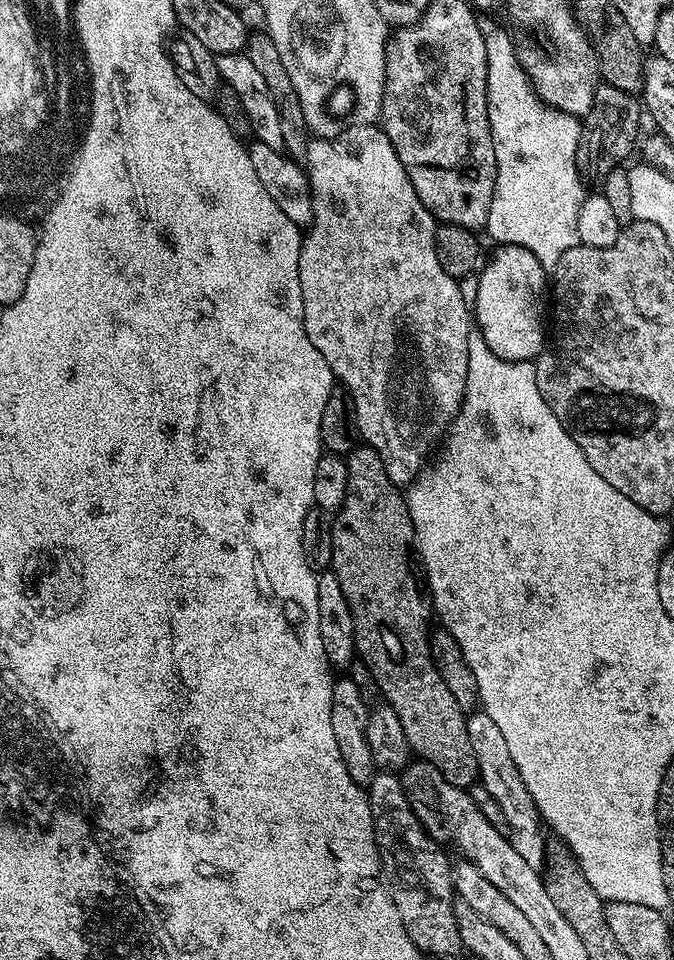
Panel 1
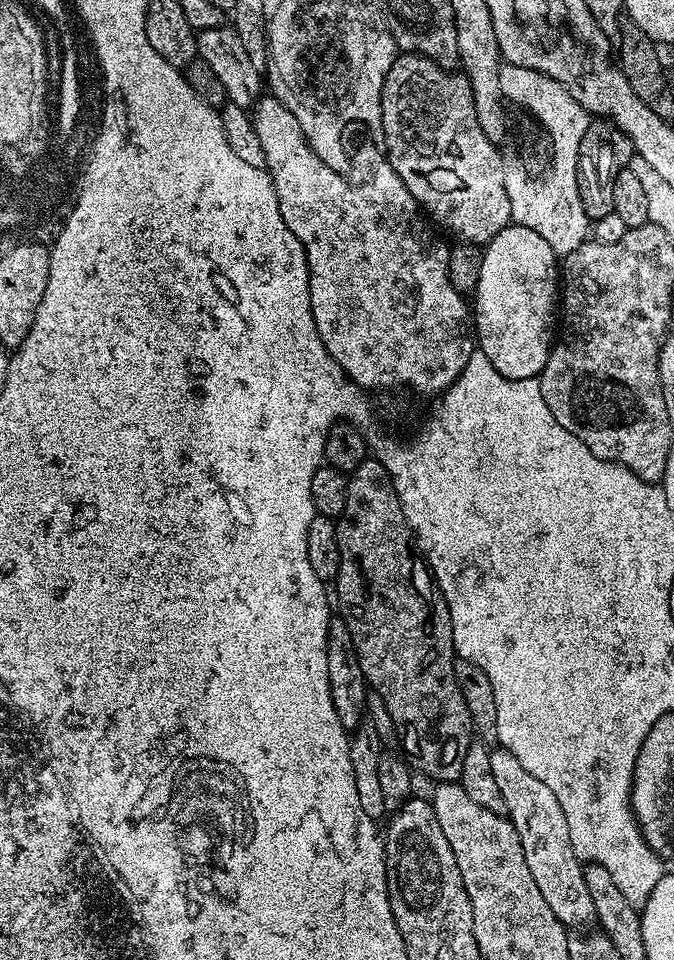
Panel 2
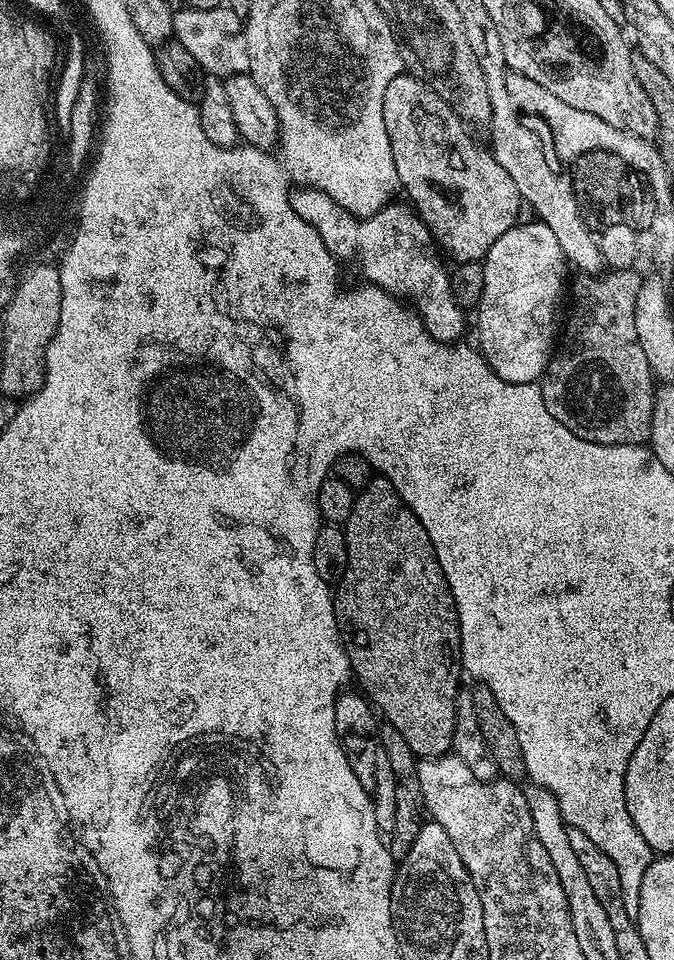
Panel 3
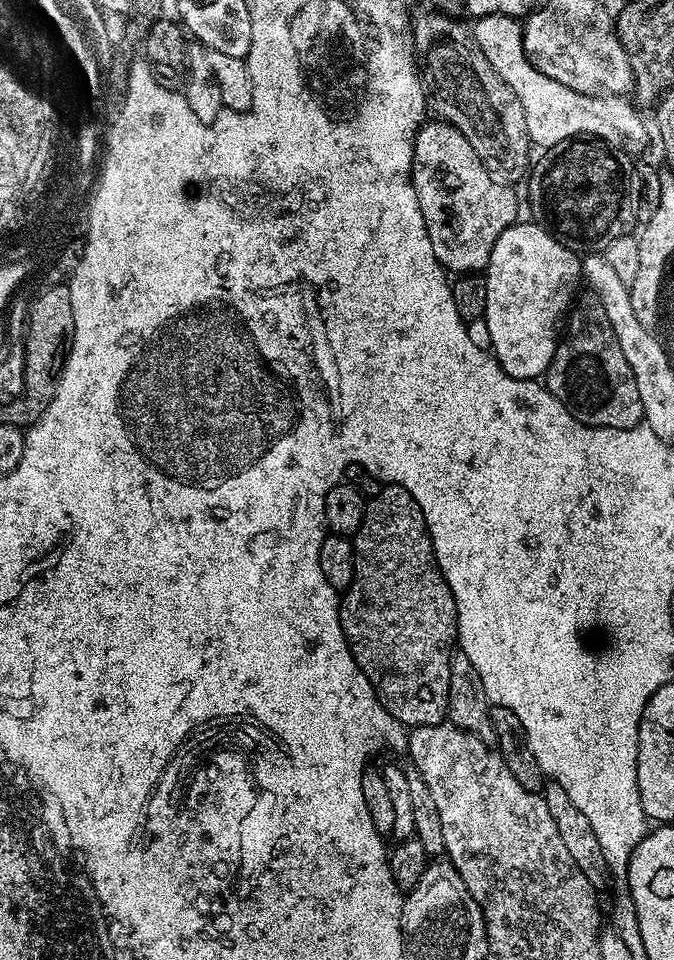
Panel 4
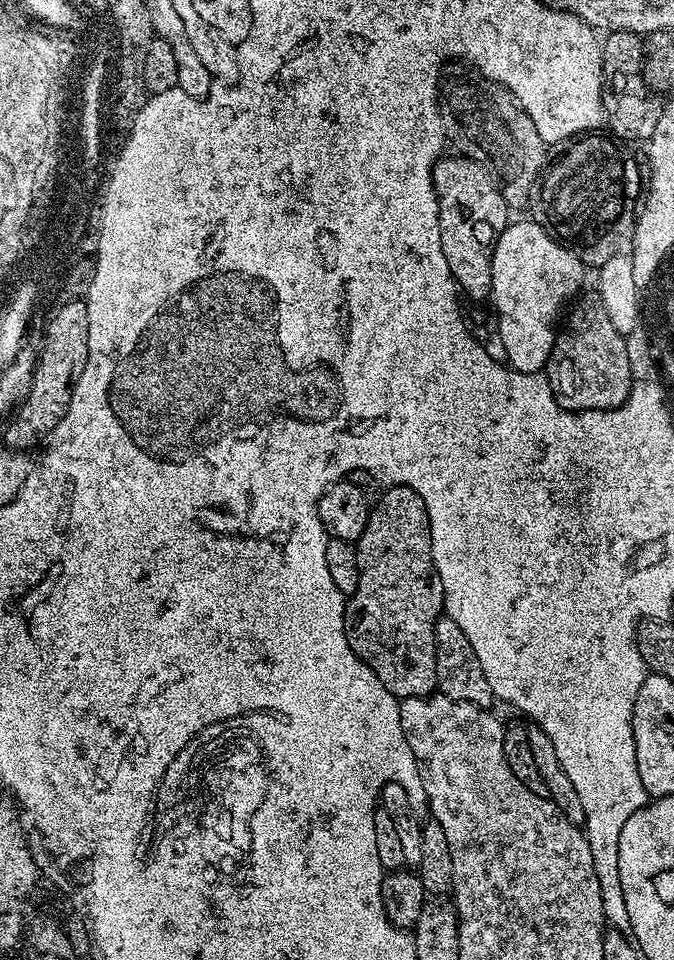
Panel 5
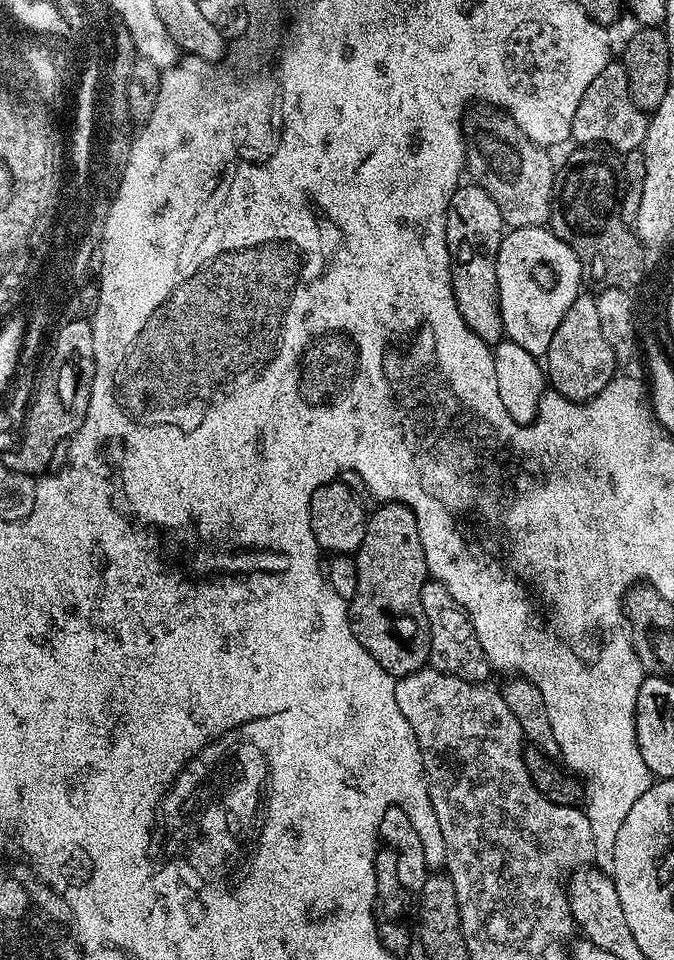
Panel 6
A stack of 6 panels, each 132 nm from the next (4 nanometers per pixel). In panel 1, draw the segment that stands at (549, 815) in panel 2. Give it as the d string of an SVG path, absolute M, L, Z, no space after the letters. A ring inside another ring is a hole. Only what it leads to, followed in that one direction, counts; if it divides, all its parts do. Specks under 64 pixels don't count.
M476 710L466 719L466 734L470 734L470 746L474 750L474 758L478 758L479 783L492 795L494 802L502 806L502 814L506 814L506 822L510 822L510 830L506 835L512 841L514 850L518 850L518 854L526 858L529 866L534 866L537 870L543 869L549 846L549 841L544 840L546 828L540 819L536 803L530 798L514 766L514 758L510 758L510 749L506 747L506 738L502 738L502 730L498 730L494 718L487 716L483 710Z

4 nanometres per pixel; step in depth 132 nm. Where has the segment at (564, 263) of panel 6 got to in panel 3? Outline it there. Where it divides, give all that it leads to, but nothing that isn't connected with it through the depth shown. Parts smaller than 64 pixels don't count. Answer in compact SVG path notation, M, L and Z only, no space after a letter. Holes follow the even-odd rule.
M539 222L517 223L515 228L506 230L494 246L490 246L484 265L484 289L478 305L480 312L480 345L478 351L494 374L511 384L535 384L543 377L552 361L552 354L558 344L556 315L560 312L560 299L566 296L564 275L570 272L570 265L558 246L550 226Z

